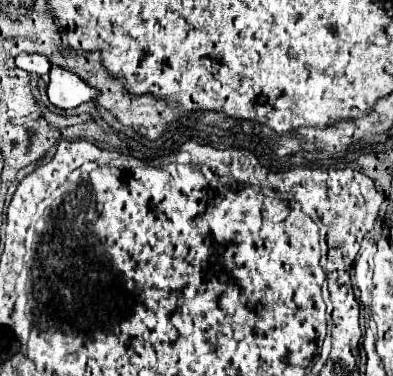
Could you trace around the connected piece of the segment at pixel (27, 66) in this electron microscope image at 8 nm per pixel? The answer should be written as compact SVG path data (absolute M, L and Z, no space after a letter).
M26 52L16 56L16 66L26 70L26 72L36 72L40 76L48 74L48 70L50 70L50 62L48 62L46 56L42 56L42 54L26 54Z

